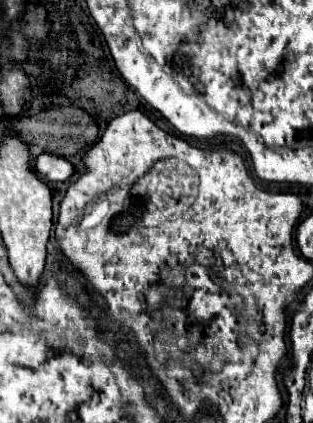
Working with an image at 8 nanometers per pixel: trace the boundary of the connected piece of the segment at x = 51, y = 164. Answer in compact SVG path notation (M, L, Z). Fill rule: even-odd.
M42 153L34 159L34 173L42 179L48 179L48 181L66 181L72 173L74 173L74 167L64 159L64 157L58 157L58 155L50 155L50 153Z

